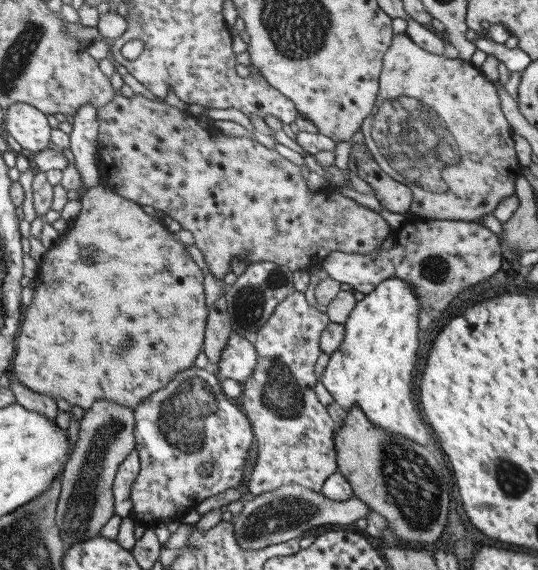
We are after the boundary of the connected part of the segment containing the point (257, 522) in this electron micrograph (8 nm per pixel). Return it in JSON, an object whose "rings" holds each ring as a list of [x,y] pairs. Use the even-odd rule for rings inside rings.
{"rings":[[[289,483],[281,485],[274,491],[261,493],[259,496],[247,498],[243,510],[233,521],[234,537],[242,549],[264,549],[269,545],[284,543],[297,538],[308,529],[320,525],[348,525],[358,519],[370,515],[371,509],[356,496],[346,501],[334,501],[316,493],[307,487]]]}

